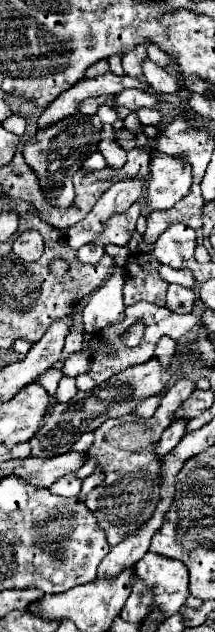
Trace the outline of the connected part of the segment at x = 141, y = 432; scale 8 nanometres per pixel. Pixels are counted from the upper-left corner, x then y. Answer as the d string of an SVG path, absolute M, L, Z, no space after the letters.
M177 380L165 392L161 406L151 418L137 418L137 414L127 414L117 420L105 420L93 432L95 442L87 450L87 458L97 460L97 468L103 472L105 480L87 494L85 506L97 518L109 546L115 546L129 534L135 534L153 516L161 488L161 458L155 454L155 444L159 442L163 430L173 422L177 406L181 406L181 402L185 402L193 390L193 382Z

